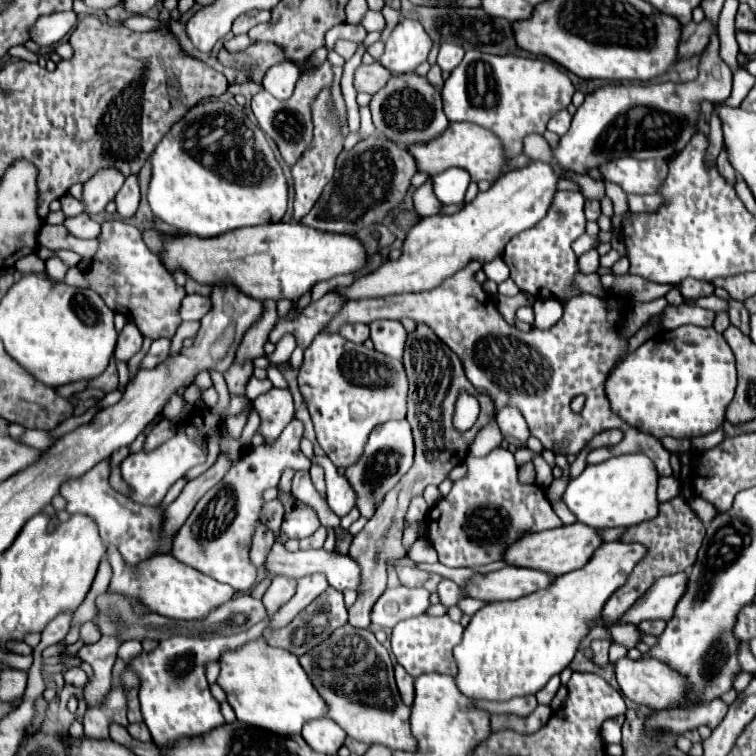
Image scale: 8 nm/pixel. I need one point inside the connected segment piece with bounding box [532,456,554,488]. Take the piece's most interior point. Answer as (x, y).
(543, 472)

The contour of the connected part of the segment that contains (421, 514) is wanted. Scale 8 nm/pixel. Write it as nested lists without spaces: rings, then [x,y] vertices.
[[[416,496],[412,502],[410,502],[410,508],[408,508],[408,514],[404,519],[404,529],[410,526],[412,523],[422,521],[428,517],[428,504],[422,496]]]

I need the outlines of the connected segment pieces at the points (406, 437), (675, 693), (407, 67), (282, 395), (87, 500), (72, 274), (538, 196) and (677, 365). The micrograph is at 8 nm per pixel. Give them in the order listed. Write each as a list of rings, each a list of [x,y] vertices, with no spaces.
[[[390,420],[372,430],[362,456],[352,466],[348,466],[344,474],[352,490],[356,492],[356,508],[364,518],[372,518],[372,514],[376,512],[376,506],[410,470],[412,458],[414,458],[414,444],[412,444],[412,432],[406,420]]]
[[[624,656],[616,662],[614,674],[626,698],[654,710],[672,706],[680,698],[680,690],[684,690],[684,678],[656,660],[630,660]]]
[[[400,20],[384,42],[384,54],[380,64],[392,74],[414,72],[418,64],[428,58],[432,40],[418,20]]]
[[[272,388],[254,400],[254,408],[262,418],[260,434],[266,436],[266,442],[274,442],[274,438],[280,436],[280,432],[294,420],[294,402],[290,390]]]
[[[106,458],[96,468],[88,470],[88,474],[80,476],[76,482],[68,482],[68,486],[60,488],[60,494],[66,500],[68,514],[82,512],[92,516],[100,528],[104,544],[114,544],[128,566],[138,566],[158,546],[158,538],[162,536],[162,510],[158,510],[156,506],[132,506],[128,498],[116,494],[116,490],[108,484],[108,476],[110,468]]]
[[[72,268],[72,270],[66,274],[64,282],[68,282],[70,286],[82,286],[82,288],[88,288],[88,282],[84,280],[84,276],[82,276],[82,272],[80,272],[78,268]]]
[[[530,162],[524,168],[502,174],[486,192],[450,216],[426,216],[408,232],[404,252],[398,260],[388,260],[376,272],[360,276],[348,288],[336,288],[348,300],[380,298],[402,292],[420,292],[438,286],[444,278],[452,276],[468,262],[490,262],[504,252],[504,246],[518,232],[536,226],[552,206],[556,184],[560,176],[548,162]]]
[[[680,326],[676,330],[664,330],[646,340],[636,352],[628,354],[624,362],[620,362],[614,370],[610,370],[606,380],[606,396],[610,400],[612,410],[624,418],[630,426],[644,430],[656,438],[660,436],[704,436],[716,430],[724,422],[724,410],[734,396],[736,388],[736,366],[734,354],[714,328],[700,326]]]

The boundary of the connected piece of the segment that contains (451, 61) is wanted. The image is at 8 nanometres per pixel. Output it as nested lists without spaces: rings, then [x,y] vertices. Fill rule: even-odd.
[[[442,44],[440,52],[438,52],[438,66],[446,72],[454,70],[454,66],[464,58],[464,50],[456,44]]]

